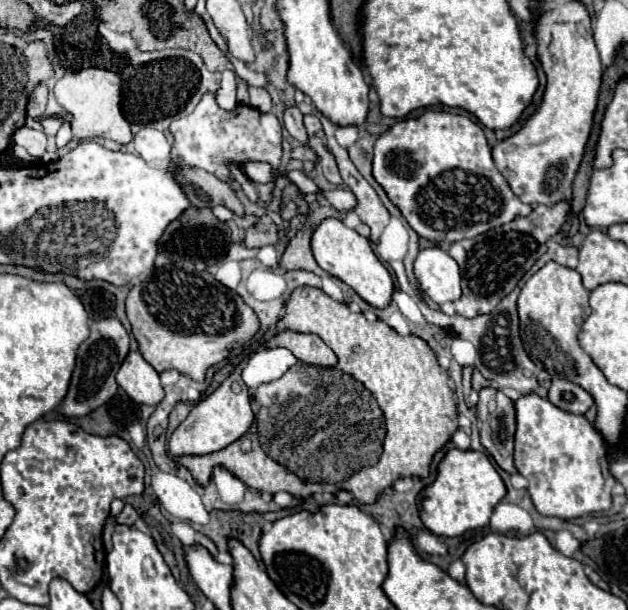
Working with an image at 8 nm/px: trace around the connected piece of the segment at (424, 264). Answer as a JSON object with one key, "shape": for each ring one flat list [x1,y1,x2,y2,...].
{"shape":[[439,247,419,251,415,265,415,277,421,291,435,303,457,301,461,297,461,273,459,265,447,251]]}

